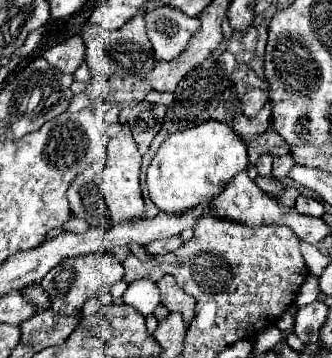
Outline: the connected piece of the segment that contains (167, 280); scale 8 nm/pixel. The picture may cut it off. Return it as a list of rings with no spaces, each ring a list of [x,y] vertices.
[[[170,274],[162,276],[162,278],[156,282],[156,286],[160,288],[162,306],[166,306],[170,312],[182,312],[184,322],[190,326],[190,322],[192,322],[192,318],[194,318],[194,298],[192,298],[192,296],[186,296],[186,294],[178,288],[176,280],[174,280]]]

